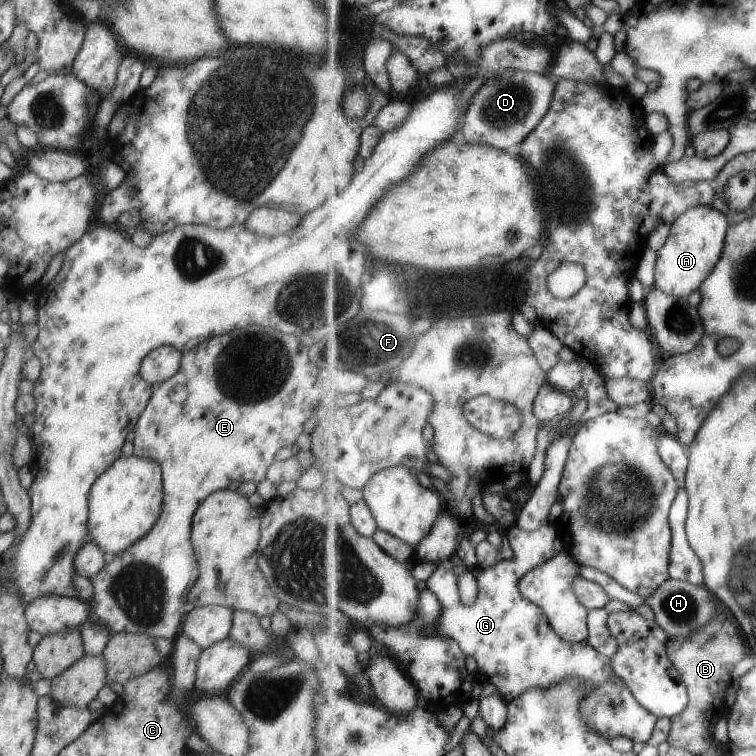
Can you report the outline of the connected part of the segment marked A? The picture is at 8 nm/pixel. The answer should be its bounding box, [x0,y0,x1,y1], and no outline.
[655,205,731,298]

